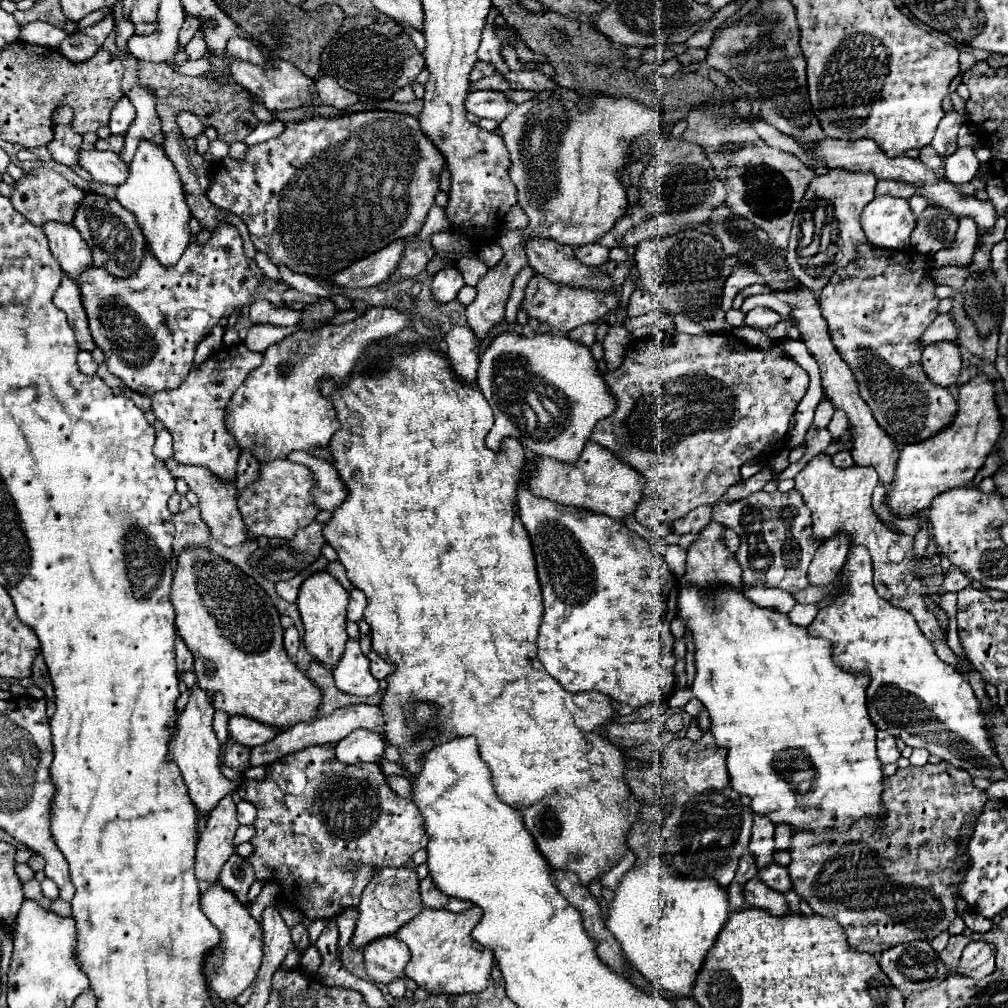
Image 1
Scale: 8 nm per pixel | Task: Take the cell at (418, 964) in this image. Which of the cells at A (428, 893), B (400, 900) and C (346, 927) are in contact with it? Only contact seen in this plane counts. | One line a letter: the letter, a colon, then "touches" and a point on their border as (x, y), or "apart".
A: touches (434, 908)
B: touches (409, 922)
C: apart

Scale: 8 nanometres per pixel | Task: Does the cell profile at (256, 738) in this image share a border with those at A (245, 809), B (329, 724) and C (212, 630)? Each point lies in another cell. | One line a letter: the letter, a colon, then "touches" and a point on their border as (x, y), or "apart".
A: apart
B: touches (267, 740)
C: touches (257, 720)

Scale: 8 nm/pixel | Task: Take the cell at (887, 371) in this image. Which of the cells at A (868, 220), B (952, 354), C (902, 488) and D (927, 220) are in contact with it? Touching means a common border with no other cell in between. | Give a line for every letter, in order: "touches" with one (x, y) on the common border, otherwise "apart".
A: touches (880, 247)
B: touches (927, 376)
C: touches (941, 430)
D: touches (922, 254)

